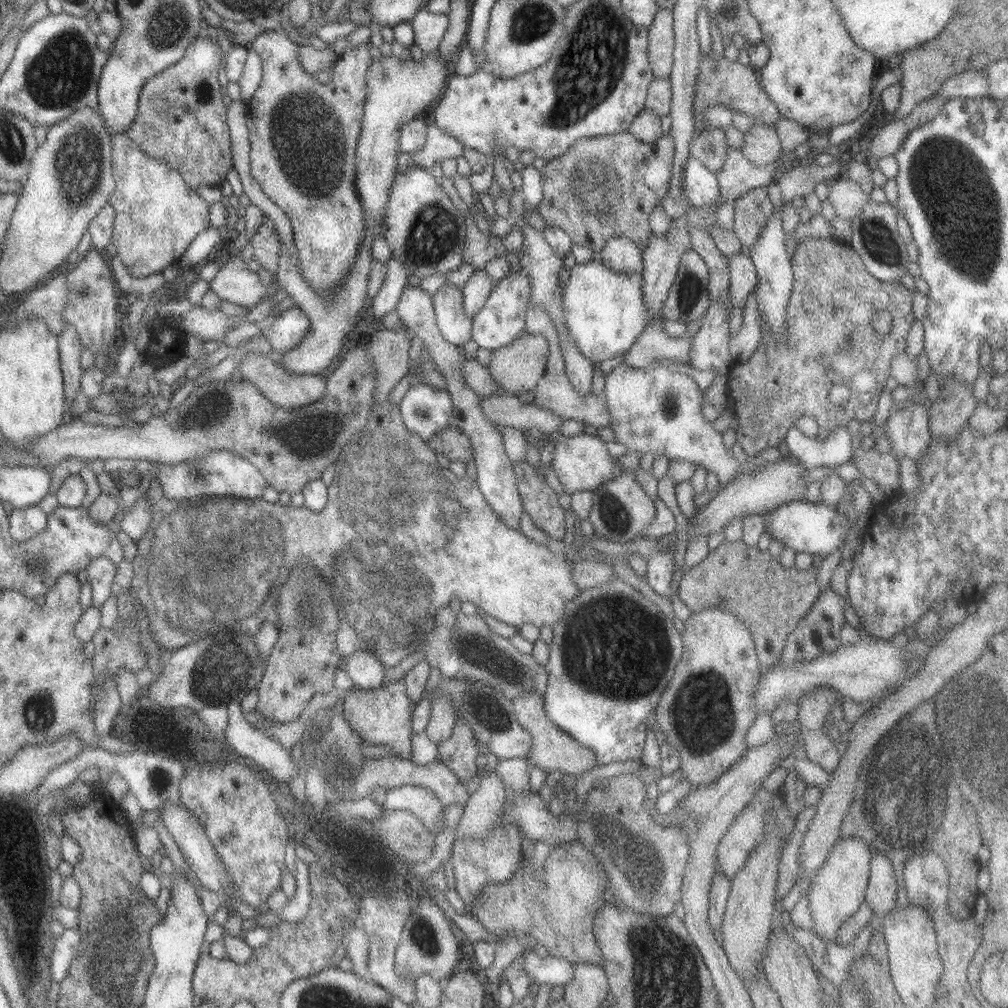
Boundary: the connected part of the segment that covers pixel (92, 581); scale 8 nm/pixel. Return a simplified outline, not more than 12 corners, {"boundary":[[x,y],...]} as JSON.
{"boundary":[[107,558],[91,560],[86,580],[91,608],[110,603],[109,590],[116,564]]}

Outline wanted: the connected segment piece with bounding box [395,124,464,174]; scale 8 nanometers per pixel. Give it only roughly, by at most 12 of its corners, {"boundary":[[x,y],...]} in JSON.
{"boundary":[[429,124],[424,147],[396,154],[396,173],[430,170],[434,162],[457,158],[463,146]]}

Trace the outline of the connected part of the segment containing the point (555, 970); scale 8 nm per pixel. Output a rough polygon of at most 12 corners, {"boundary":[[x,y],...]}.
{"boundary":[[523,951],[521,969],[532,987],[565,986],[573,965]]}

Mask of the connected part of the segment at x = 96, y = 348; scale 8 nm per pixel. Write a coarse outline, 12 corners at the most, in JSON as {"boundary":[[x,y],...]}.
{"boundary":[[104,252],[67,269],[62,319],[103,353],[120,334],[121,300]]}

